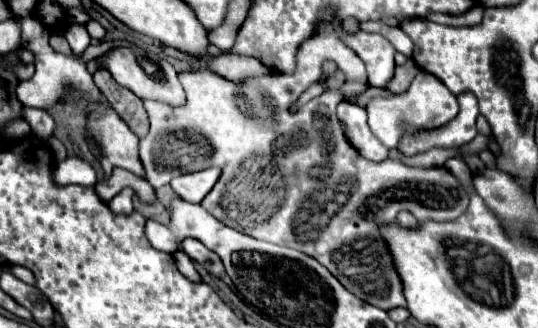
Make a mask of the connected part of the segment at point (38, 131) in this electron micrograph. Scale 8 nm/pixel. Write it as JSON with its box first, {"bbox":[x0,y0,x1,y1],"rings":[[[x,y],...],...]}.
{"bbox":[24,108,54,140],"rings":[[[26,108],[24,110],[24,120],[30,124],[32,132],[38,138],[48,140],[54,132],[54,120],[45,110],[36,110],[36,108]]]}

